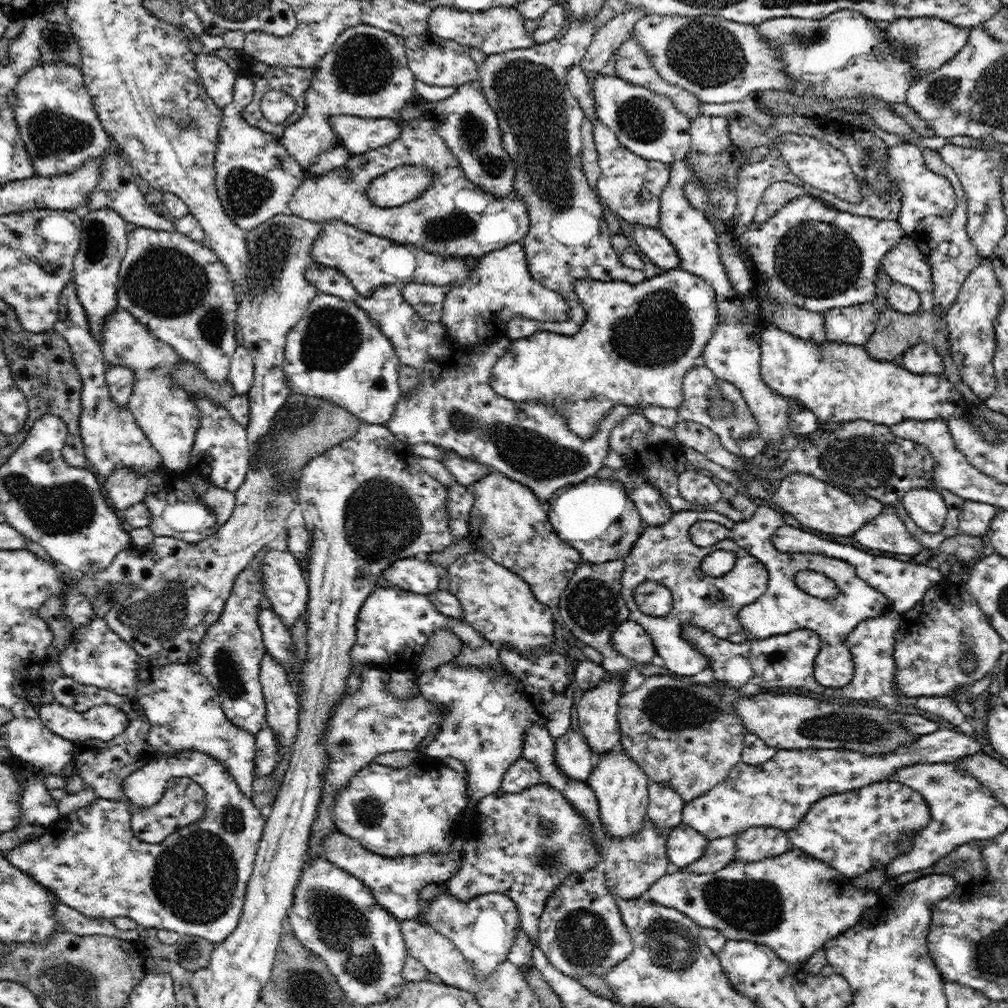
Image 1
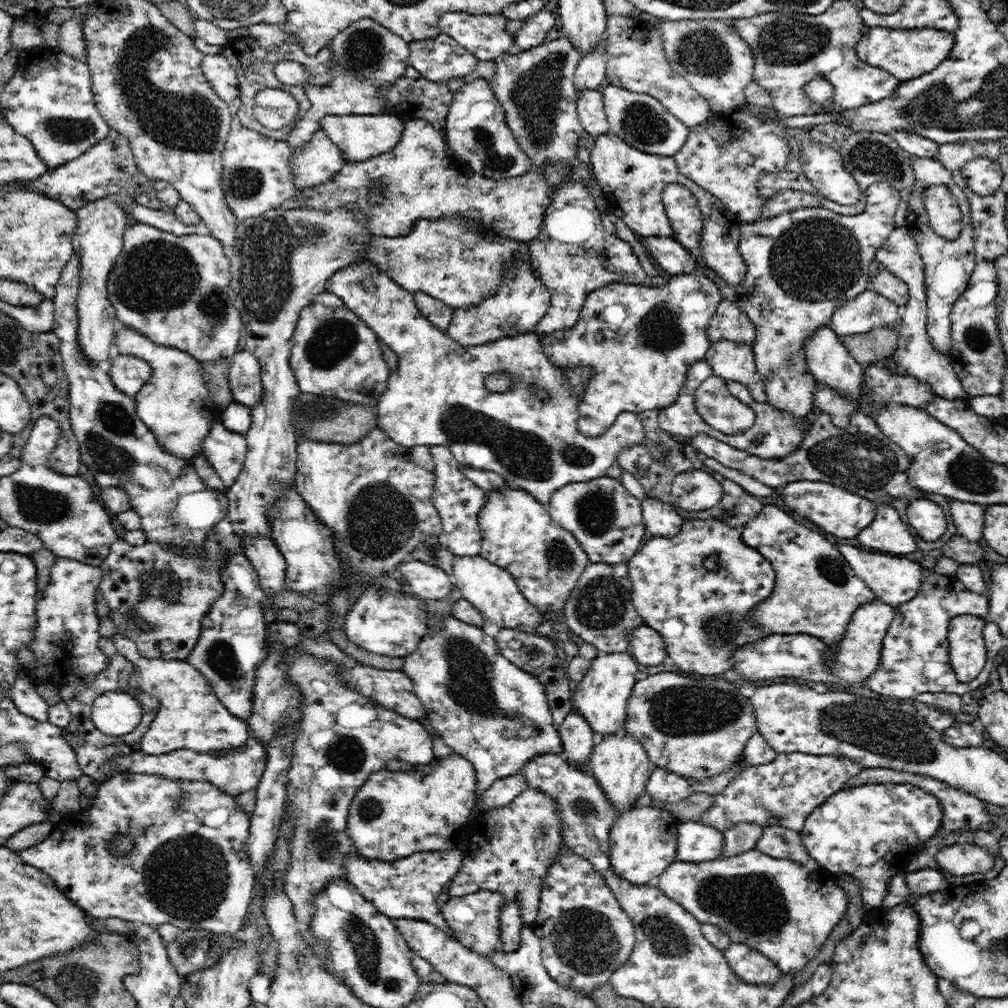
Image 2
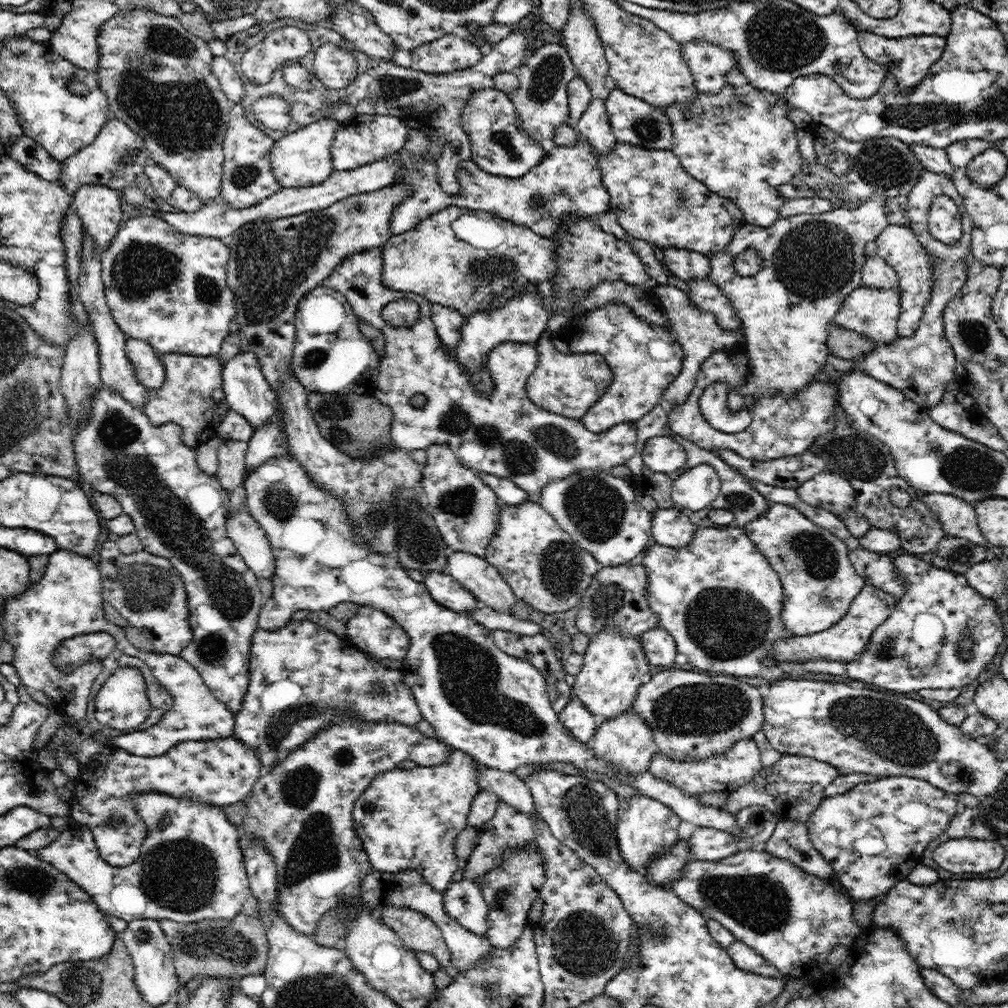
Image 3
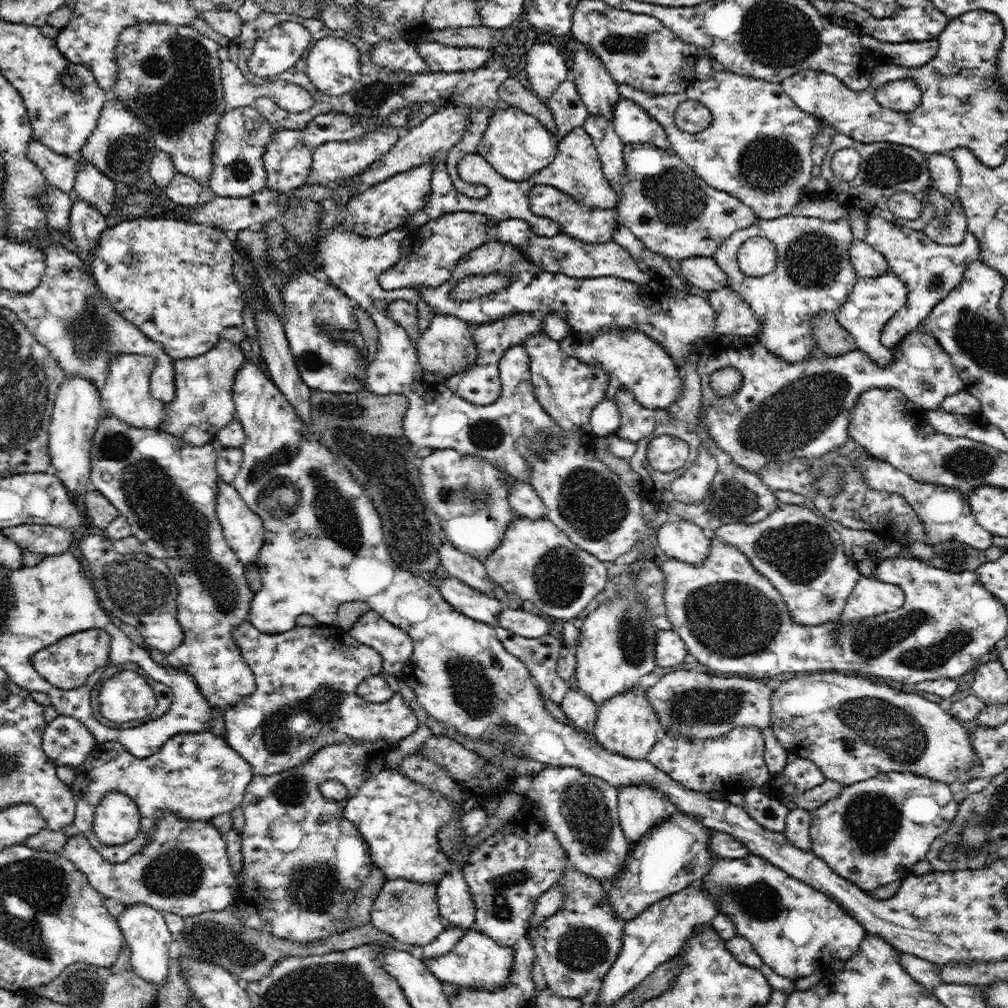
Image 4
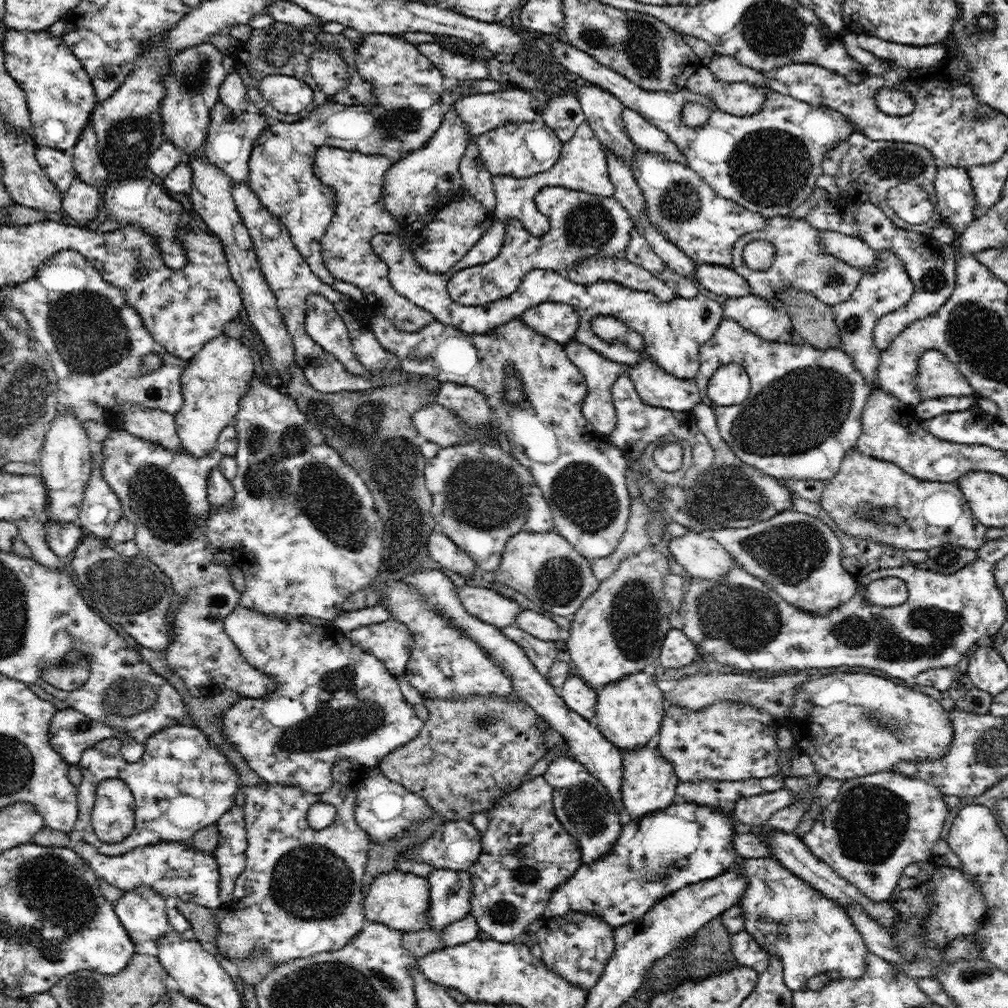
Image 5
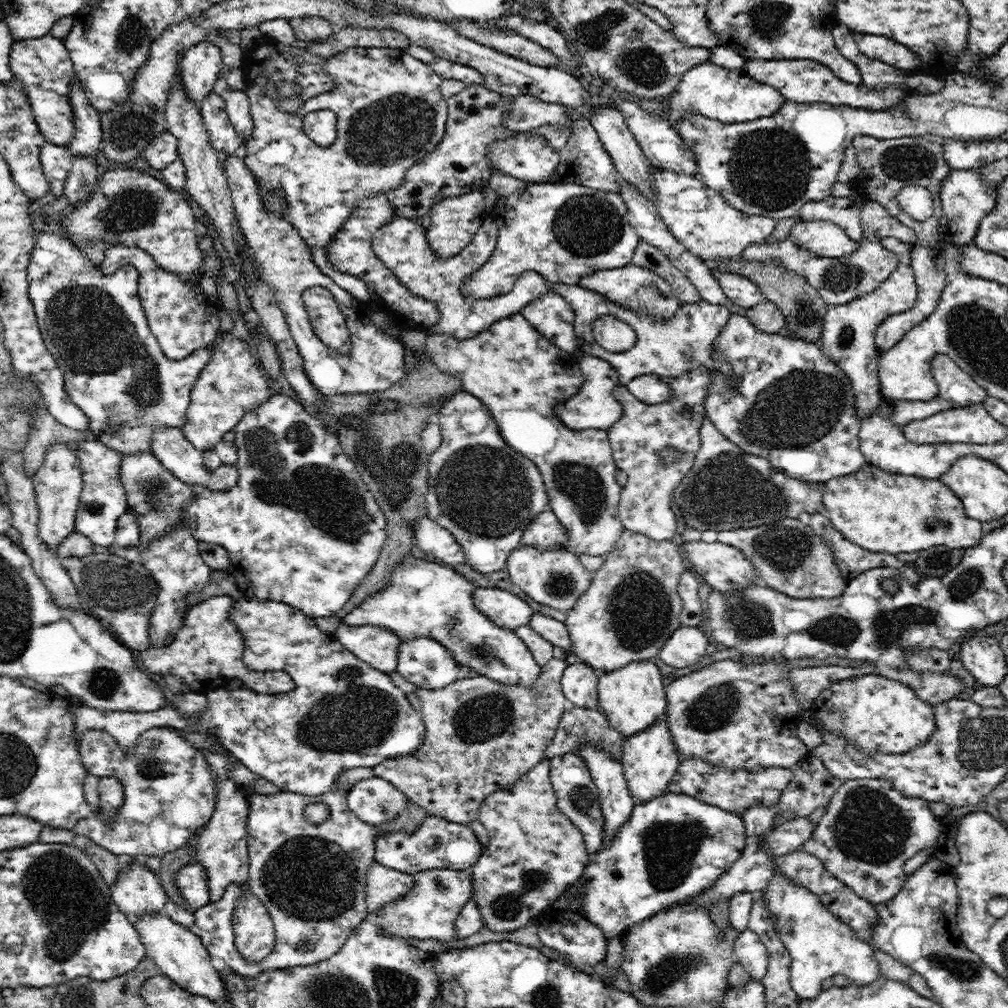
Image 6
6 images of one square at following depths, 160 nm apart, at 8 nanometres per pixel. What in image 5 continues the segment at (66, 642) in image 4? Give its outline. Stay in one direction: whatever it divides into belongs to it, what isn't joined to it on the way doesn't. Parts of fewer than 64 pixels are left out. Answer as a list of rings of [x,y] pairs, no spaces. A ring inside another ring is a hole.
[[[80,657],[75,663],[64,666],[49,666],[41,672],[42,678],[52,686],[67,692],[81,687],[89,678],[88,657]]]

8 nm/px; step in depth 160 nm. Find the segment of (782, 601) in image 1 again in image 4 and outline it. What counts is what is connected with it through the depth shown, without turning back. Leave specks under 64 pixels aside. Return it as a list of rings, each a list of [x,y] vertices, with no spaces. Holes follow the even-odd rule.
[[[789,504],[757,523],[723,524],[712,533],[748,557],[754,568],[778,589],[793,621],[804,626],[839,620],[862,575],[848,561],[839,532],[813,508]]]

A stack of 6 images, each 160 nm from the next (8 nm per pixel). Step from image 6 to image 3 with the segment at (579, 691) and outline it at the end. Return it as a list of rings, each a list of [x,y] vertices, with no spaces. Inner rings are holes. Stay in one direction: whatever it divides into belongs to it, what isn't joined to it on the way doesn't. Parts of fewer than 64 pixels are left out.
[[[571,701],[564,710],[558,713],[561,724],[570,731],[574,739],[590,746],[594,734],[597,732],[599,720],[580,702]]]

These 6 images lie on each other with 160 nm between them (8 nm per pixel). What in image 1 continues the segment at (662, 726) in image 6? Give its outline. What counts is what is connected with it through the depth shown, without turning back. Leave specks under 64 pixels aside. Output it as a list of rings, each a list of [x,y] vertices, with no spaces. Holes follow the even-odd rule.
[[[647,817],[644,818],[644,824],[642,824],[638,834],[632,834],[626,838],[610,836],[612,844],[610,844],[608,854],[602,858],[602,861],[605,867],[607,885],[615,896],[626,900],[639,898],[666,874],[666,866],[669,863],[667,840],[670,831],[670,828],[658,831],[655,824]]]

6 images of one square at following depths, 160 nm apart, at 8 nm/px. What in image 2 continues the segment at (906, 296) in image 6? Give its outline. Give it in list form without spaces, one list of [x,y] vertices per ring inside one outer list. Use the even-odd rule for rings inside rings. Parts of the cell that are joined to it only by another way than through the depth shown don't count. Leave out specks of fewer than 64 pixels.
[[[870,287],[864,291],[831,316],[831,329],[839,339],[842,336],[862,334],[876,327],[891,327],[901,317],[902,310],[894,302]]]

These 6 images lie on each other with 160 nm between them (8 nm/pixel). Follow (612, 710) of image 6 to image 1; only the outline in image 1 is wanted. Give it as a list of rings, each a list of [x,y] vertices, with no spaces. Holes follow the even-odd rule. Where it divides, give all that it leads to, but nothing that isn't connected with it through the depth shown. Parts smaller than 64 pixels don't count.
[[[624,750],[619,754],[611,751],[595,758],[588,787],[595,792],[600,811],[600,818],[609,836],[626,838],[638,834],[644,818],[647,818],[647,806],[650,780],[648,775],[632,760]]]

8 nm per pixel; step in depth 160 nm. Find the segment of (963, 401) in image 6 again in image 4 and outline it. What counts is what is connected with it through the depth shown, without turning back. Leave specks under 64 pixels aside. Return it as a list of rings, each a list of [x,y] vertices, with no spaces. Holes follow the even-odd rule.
[[[916,327],[897,343],[888,366],[879,366],[868,353],[860,349],[816,359],[810,356],[802,362],[786,362],[772,354],[755,336],[734,334],[712,334],[698,354],[698,373],[701,377],[702,410],[695,432],[711,438],[731,459],[748,471],[756,474],[770,463],[786,462],[792,459],[815,459],[838,448],[850,439],[848,434],[849,412],[862,392],[871,388],[896,389],[903,392],[912,402],[926,411],[938,409],[940,403],[950,395],[965,388],[959,373],[954,369],[950,355],[930,333]],[[732,367],[740,372],[744,382],[731,395],[715,396],[710,387],[710,376],[716,371]]]

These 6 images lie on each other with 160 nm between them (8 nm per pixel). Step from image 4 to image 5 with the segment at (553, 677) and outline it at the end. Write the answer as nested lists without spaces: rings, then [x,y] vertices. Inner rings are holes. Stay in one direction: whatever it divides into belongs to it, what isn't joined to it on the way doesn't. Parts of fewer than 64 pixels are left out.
[[[516,624],[505,626],[501,631],[510,639],[519,644],[526,656],[532,661],[536,670],[548,679],[550,667],[556,660],[558,646],[554,641],[543,641],[523,630]]]

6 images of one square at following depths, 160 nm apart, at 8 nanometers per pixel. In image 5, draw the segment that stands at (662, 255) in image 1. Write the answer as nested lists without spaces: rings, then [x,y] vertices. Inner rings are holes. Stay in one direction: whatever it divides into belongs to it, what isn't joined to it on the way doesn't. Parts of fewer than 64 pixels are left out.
[[[700,264],[696,268],[697,283],[708,292],[726,298],[738,298],[752,294],[750,285],[732,268],[720,264]]]

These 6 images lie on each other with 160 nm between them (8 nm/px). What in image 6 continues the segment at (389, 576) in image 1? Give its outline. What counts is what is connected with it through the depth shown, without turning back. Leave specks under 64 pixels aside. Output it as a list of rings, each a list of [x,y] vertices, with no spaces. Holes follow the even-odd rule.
[[[476,587],[475,607],[500,628],[514,630],[529,624],[533,609],[522,598],[497,587]]]

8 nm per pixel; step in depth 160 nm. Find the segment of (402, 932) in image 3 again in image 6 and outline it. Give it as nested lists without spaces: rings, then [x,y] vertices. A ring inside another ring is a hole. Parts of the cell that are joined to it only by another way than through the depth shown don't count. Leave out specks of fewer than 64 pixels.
[[[378,861],[372,862],[366,870],[366,902],[372,915],[390,902],[406,896],[414,886],[414,877],[394,868],[388,868]]]

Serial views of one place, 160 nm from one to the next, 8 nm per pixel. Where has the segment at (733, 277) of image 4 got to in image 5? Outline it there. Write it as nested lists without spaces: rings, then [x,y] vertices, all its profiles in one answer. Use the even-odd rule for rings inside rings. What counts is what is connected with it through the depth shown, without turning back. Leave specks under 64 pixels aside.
[[[777,216],[767,219],[764,228],[740,237],[740,240],[734,244],[732,256],[733,270],[750,285],[752,294],[770,301],[774,307],[780,309],[782,309],[782,303],[778,300],[778,296],[788,286],[812,292],[812,295],[816,296],[817,300],[828,304],[830,307],[848,301],[850,296],[854,294],[860,280],[864,276],[868,276],[868,274],[874,274],[878,270],[878,266],[882,264],[880,258],[877,258],[868,269],[848,265],[827,252],[821,242],[820,229],[814,228],[805,218],[796,219],[791,216]],[[752,240],[768,240],[771,244],[774,244],[776,255],[769,270],[752,271],[746,267],[742,254],[746,244],[750,244]]]

